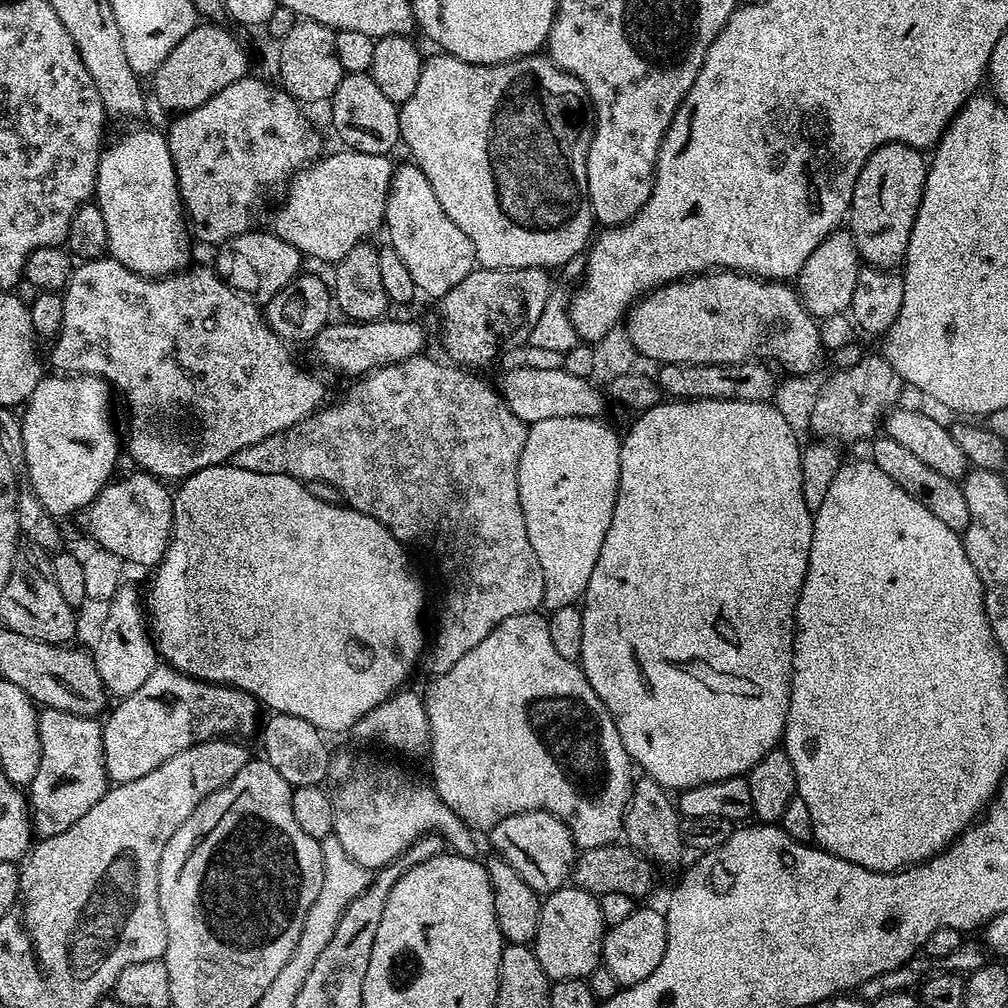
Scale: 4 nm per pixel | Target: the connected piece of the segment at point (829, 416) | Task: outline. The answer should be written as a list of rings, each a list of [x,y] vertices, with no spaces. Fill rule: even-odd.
[[[866,354],[856,366],[837,369],[831,374],[819,387],[812,411],[811,431],[820,435],[817,437],[821,439],[835,440],[840,444],[860,438],[869,439],[881,419],[901,401],[899,398],[904,390],[903,380],[880,354]]]

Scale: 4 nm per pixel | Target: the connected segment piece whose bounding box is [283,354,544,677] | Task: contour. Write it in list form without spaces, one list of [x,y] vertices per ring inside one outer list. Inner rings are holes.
[[[421,354],[406,358],[401,364],[384,364],[380,368],[373,368],[371,372],[359,377],[353,383],[356,385],[341,400],[336,400],[333,404],[325,403],[283,433],[288,475],[295,476],[301,482],[317,480],[320,484],[337,488],[345,496],[343,499],[347,507],[382,522],[382,526],[390,529],[401,542],[420,540],[422,547],[433,548],[440,555],[441,562],[445,564],[444,576],[452,585],[444,596],[444,609],[436,624],[436,637],[433,640],[431,637],[430,647],[422,660],[423,667],[428,667],[433,677],[446,674],[446,670],[455,666],[469,650],[474,650],[474,646],[478,646],[478,642],[482,642],[482,638],[486,638],[490,630],[502,626],[506,618],[514,618],[514,614],[535,612],[544,602],[542,566],[538,566],[538,554],[534,554],[534,546],[530,546],[530,534],[526,534],[526,514],[522,510],[518,494],[518,462],[522,458],[522,446],[526,446],[528,425],[520,421],[514,410],[510,410],[495,383],[487,384],[482,377],[472,373],[475,371],[465,370],[448,362],[443,363],[431,360],[428,354]]]

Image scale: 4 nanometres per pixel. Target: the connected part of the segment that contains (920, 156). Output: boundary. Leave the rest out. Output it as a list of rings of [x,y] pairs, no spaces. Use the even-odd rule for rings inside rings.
[[[887,144],[874,154],[862,166],[862,174],[858,174],[858,182],[854,186],[852,207],[850,209],[850,231],[856,249],[860,251],[861,261],[873,268],[896,270],[904,263],[904,255],[910,242],[910,230],[914,230],[914,218],[918,214],[918,206],[922,202],[924,183],[928,177],[926,156],[921,149],[912,148],[909,144]]]

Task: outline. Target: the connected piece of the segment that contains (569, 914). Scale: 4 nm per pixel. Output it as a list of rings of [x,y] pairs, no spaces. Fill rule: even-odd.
[[[565,886],[556,892],[547,893],[543,897],[538,918],[538,934],[534,941],[534,951],[542,970],[549,981],[582,980],[589,976],[595,968],[601,967],[604,955],[604,933],[606,925],[602,918],[599,899],[591,896],[586,890],[575,886]]]

